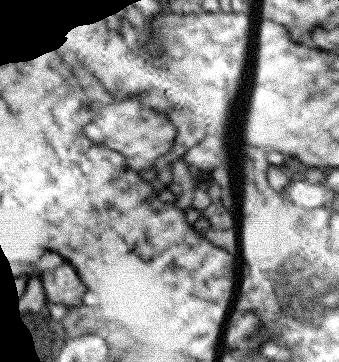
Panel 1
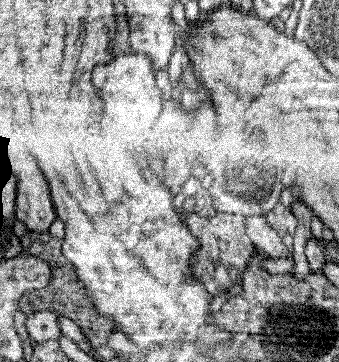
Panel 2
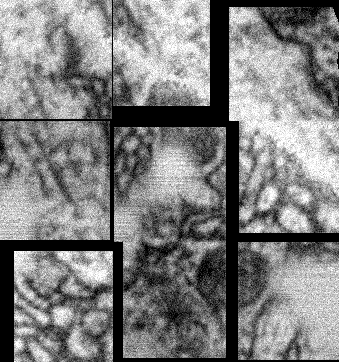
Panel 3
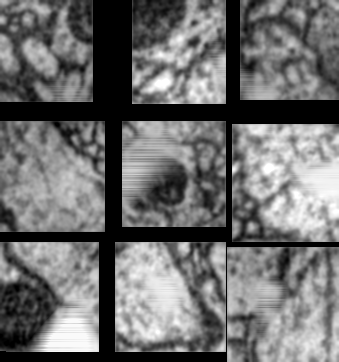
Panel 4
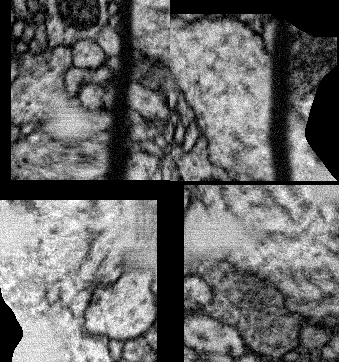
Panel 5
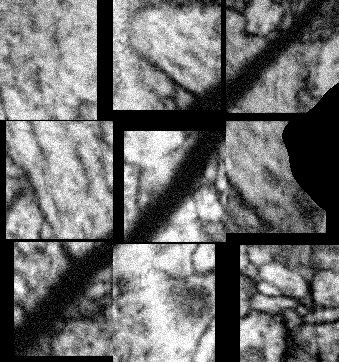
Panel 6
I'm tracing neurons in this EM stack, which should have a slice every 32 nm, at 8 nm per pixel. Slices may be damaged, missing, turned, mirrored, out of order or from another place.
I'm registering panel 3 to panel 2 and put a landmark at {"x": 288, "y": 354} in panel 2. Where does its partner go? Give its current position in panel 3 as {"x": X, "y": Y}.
{"x": 220, "y": 298}

